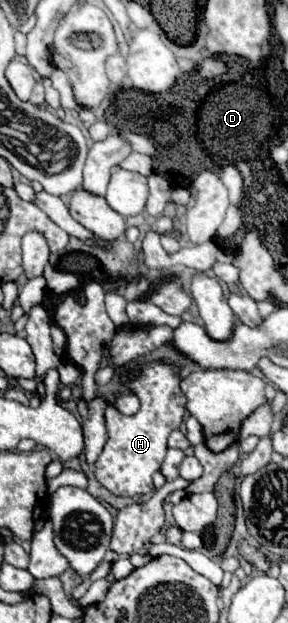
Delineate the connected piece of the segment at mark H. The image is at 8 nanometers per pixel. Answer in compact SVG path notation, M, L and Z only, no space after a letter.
M144 364L138 378L124 380L130 390L140 398L140 412L134 416L124 416L116 408L106 410L106 428L108 442L102 448L102 454L96 460L96 478L112 494L118 496L142 496L154 490L152 476L160 470L166 456L166 440L172 430L176 430L184 418L186 406L182 404L180 376L178 368L170 364Z

